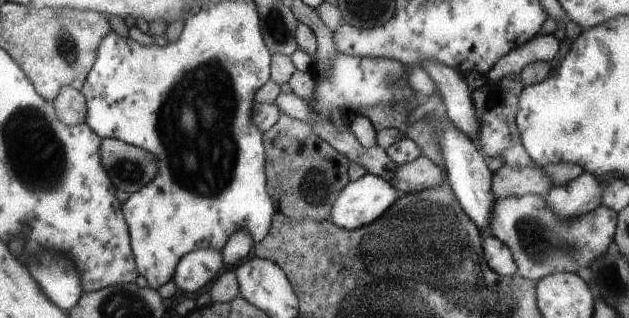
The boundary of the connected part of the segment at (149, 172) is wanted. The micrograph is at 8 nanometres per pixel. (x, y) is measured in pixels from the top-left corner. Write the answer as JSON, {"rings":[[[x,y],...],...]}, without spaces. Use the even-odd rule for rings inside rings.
{"rings":[[[103,139],[100,156],[116,189],[129,194],[147,186],[158,174],[158,160],[154,154],[117,139]]]}

